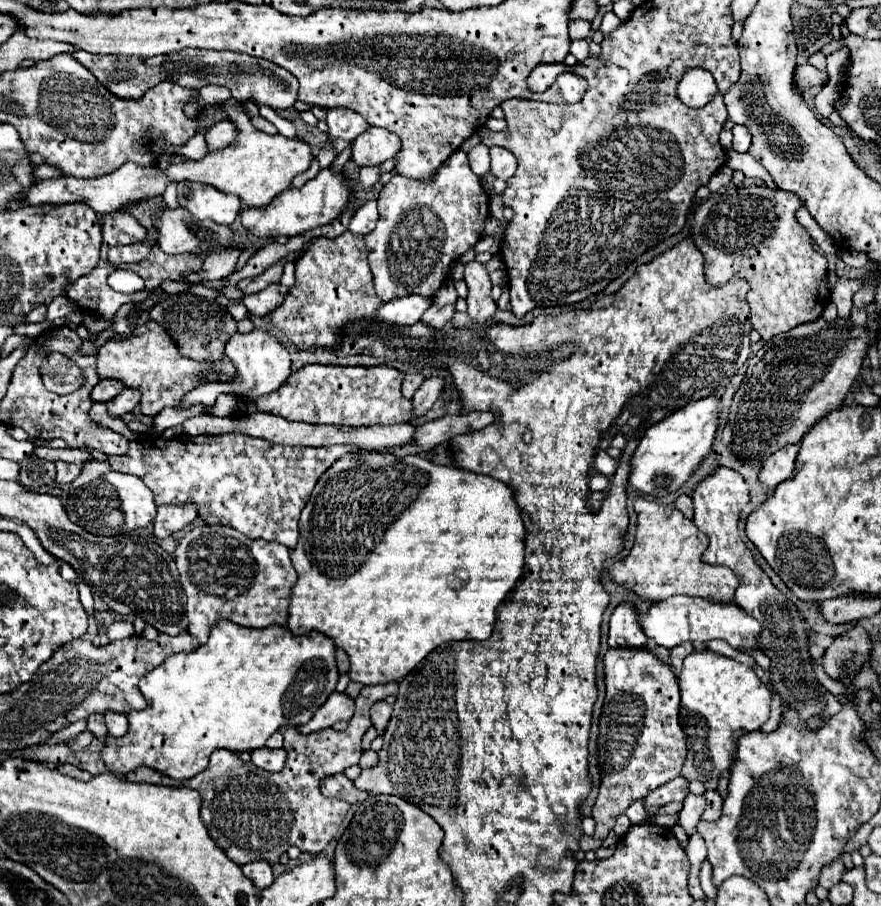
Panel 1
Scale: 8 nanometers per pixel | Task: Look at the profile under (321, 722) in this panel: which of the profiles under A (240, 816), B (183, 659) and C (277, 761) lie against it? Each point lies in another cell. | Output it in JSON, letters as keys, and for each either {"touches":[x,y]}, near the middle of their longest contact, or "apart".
{"A":{"touches":[311,732]},"B":{"touches":[316,709]},"C":"apart"}

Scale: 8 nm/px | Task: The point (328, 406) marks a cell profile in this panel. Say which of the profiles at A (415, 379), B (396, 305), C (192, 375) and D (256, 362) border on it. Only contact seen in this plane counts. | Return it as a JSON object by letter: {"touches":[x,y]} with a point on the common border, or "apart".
{"A":{"touches":[400,390]},"B":"apart","C":"apart","D":{"touches":[276,389]}}

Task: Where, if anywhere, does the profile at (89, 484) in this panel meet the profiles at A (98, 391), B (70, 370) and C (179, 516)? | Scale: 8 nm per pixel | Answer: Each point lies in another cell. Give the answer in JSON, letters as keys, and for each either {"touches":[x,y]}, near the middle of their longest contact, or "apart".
{"A":"apart","B":"apart","C":{"touches":[155,514]}}

